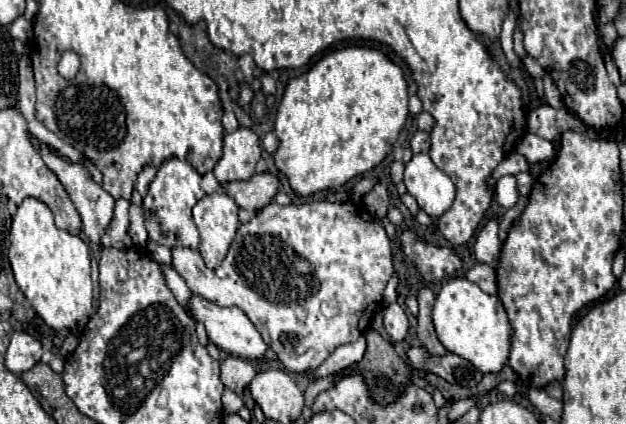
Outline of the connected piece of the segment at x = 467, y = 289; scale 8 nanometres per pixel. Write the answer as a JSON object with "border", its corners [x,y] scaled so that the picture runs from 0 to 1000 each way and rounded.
{"border":[[[722,656],[706,675],[706,684],[696,698],[690,755],[703,807],[719,830],[754,854],[773,882],[792,882],[812,854],[818,797],[818,764],[812,759],[812,741],[796,698],[770,689],[767,675],[751,665],[748,656]]]}

